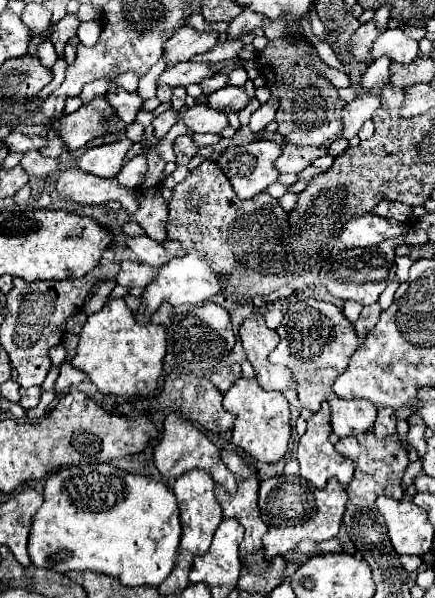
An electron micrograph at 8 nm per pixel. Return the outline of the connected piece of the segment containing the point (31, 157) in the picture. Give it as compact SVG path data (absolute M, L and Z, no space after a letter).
M27 151L19 163L29 177L47 177L59 171L59 161L51 157L43 157L39 151Z

